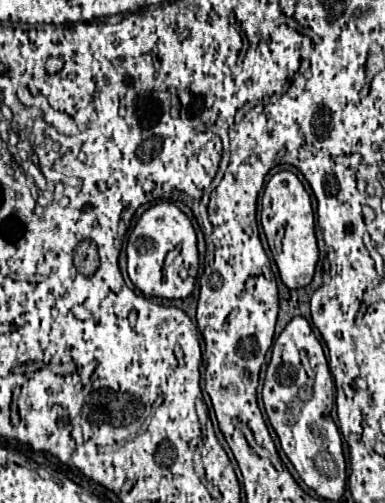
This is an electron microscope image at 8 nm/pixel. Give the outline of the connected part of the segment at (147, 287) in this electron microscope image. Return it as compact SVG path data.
M168 201L148 207L134 225L128 245L128 275L146 297L184 299L192 293L198 275L198 249L192 221Z

